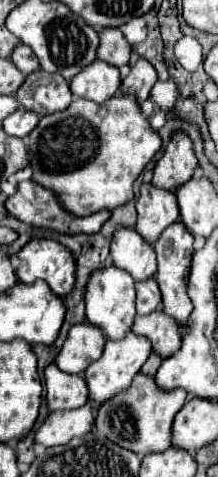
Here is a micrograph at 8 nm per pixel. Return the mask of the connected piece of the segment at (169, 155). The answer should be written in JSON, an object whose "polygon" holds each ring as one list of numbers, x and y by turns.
{"polygon":[[178,132,172,136,164,156,154,166,152,184,162,190,176,192,186,180,194,176,198,162,192,152,192,142,186,134]]}

